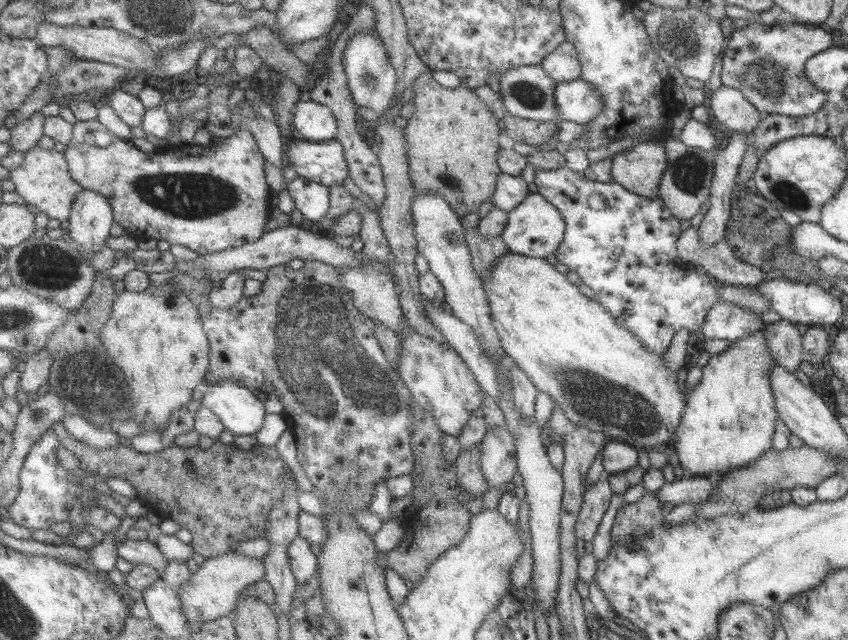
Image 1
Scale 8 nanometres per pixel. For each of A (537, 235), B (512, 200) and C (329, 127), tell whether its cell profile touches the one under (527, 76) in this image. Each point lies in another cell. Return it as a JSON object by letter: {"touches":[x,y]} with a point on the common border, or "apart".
{"A":"apart","B":"apart","C":"apart"}

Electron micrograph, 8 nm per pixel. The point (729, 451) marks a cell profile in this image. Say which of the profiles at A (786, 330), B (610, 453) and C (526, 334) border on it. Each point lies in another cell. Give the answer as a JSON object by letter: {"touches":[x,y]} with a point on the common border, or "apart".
{"A":{"touches":[766,348]},"B":"apart","C":{"touches":[679,419]}}

